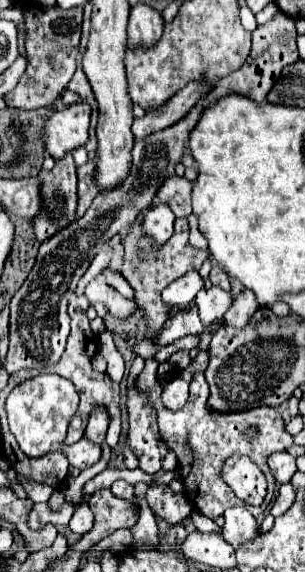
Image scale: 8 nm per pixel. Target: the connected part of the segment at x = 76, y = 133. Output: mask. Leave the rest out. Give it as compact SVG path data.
M84 101L68 105L62 111L56 111L46 121L46 151L54 159L62 159L66 153L84 147L88 143L92 107Z

